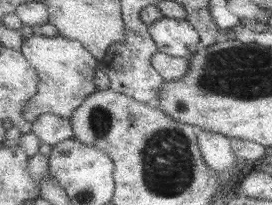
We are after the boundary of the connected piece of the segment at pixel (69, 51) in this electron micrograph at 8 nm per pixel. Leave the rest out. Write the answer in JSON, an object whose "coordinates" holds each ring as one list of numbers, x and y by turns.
{"coordinates":[[33,33,25,38,21,52,30,59,30,63,41,75,38,97,32,101,36,107,34,115,40,117,45,113,53,113,64,119,71,119,74,111,86,101,86,98,97,92,94,77,96,68,99,67,99,60,84,47,82,42,62,36,44,37]]}

